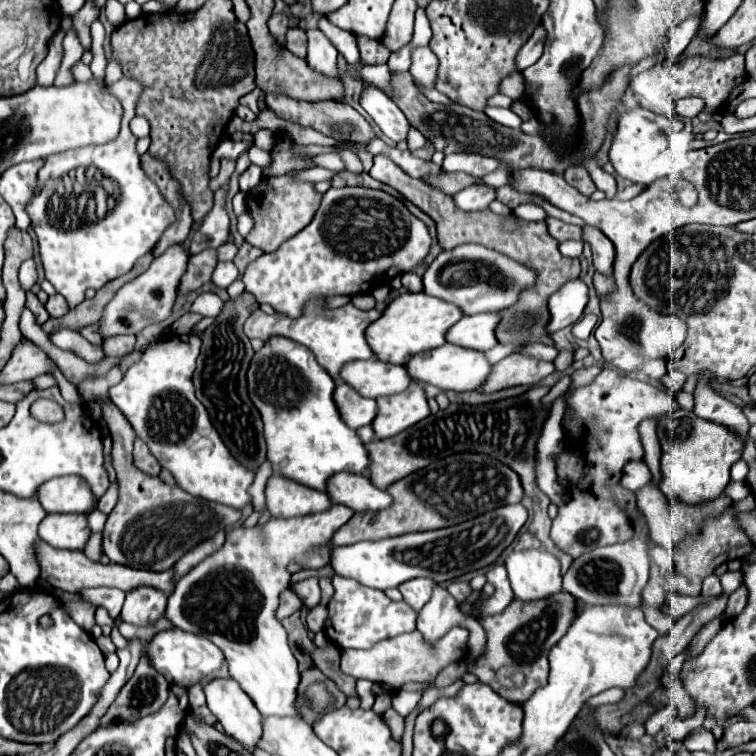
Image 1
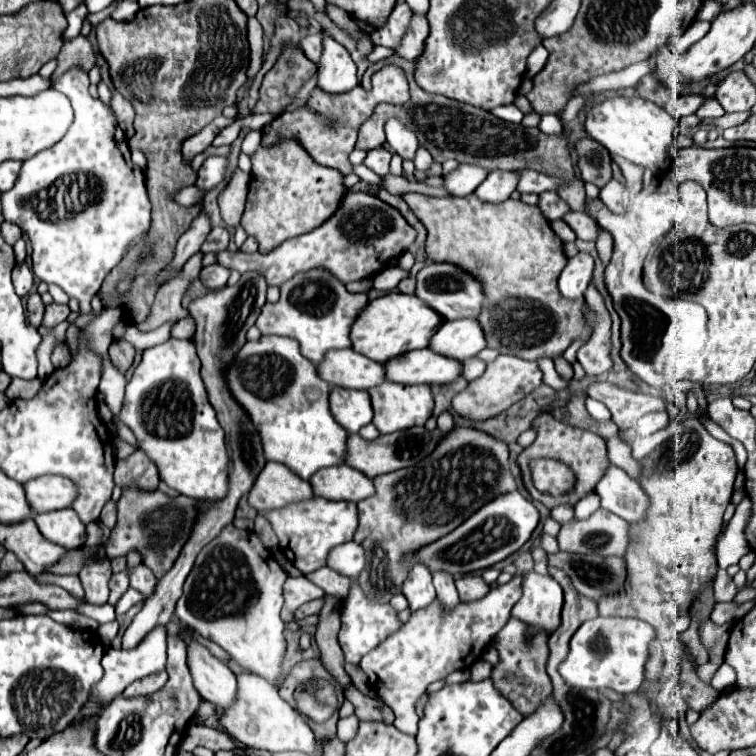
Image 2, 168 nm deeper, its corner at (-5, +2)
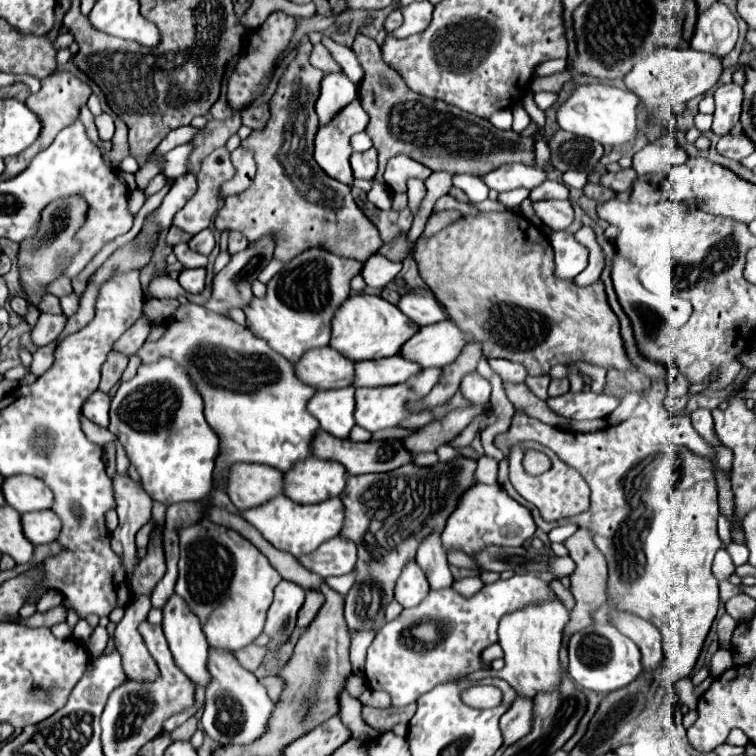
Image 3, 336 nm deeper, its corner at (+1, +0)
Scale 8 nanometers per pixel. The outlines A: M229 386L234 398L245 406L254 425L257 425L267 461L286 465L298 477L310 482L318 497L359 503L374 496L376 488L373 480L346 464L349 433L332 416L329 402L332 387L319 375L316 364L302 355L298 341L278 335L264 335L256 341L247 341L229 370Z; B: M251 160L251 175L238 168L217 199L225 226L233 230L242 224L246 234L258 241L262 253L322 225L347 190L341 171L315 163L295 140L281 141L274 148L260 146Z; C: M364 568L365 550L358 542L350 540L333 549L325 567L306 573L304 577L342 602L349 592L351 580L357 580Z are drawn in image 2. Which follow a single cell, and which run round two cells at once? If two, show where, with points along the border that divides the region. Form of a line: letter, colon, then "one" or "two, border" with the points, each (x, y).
A: two, border (345, 464), (320, 468), (309, 481)
B: two, border (251, 175), (240, 217), (241, 223)
C: two, border (326, 566), (339, 574), (351, 579)

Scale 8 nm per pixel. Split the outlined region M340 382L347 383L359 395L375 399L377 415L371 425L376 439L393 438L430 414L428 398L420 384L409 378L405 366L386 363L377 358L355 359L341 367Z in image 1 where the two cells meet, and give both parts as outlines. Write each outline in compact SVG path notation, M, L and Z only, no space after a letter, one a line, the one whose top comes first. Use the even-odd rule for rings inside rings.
M377 358L355 359L344 364L339 381L347 383L359 395L375 400L401 394L412 383L405 366L386 363Z
M415 380L401 394L376 399L377 415L371 425L376 439L393 438L430 414L425 391Z

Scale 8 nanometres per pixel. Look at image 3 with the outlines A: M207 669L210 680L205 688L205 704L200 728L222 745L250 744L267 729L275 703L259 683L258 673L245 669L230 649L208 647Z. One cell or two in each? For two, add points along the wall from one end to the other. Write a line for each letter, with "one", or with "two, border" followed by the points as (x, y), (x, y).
A: one

